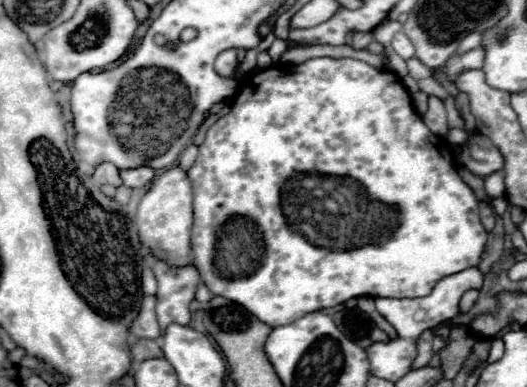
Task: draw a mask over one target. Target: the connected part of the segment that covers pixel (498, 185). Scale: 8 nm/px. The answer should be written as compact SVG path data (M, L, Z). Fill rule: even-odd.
M503 171L492 172L491 175L485 175L485 191L489 197L503 197L505 195L505 175Z

